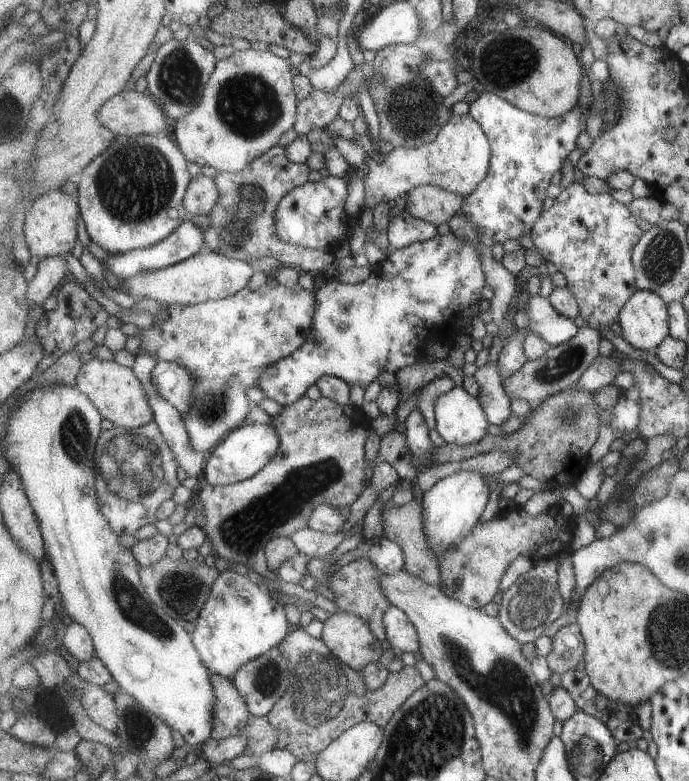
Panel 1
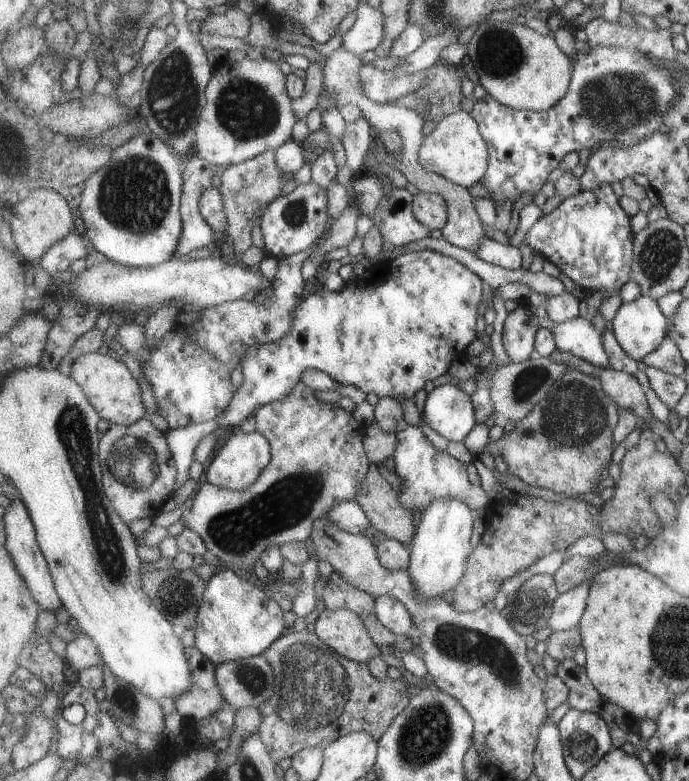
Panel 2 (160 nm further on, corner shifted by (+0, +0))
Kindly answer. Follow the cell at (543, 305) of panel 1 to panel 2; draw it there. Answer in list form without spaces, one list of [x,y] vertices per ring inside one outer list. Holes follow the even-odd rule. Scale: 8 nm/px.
[[[575,317],[551,328],[557,349],[570,352],[593,366],[611,369],[600,330],[587,317]]]

